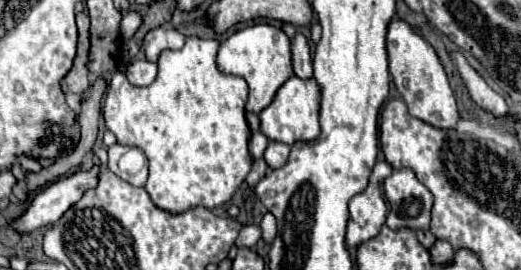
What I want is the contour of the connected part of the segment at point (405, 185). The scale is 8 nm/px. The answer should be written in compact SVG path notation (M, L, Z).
M410 168L394 170L392 176L384 180L384 194L390 202L390 214L386 226L392 230L428 230L432 192L418 182Z

